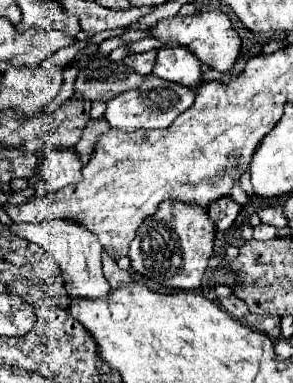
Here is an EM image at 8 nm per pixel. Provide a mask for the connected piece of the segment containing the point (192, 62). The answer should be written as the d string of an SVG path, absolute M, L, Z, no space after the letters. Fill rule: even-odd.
M185 47L159 49L153 75L193 87L201 79L201 61L191 51L185 51Z

